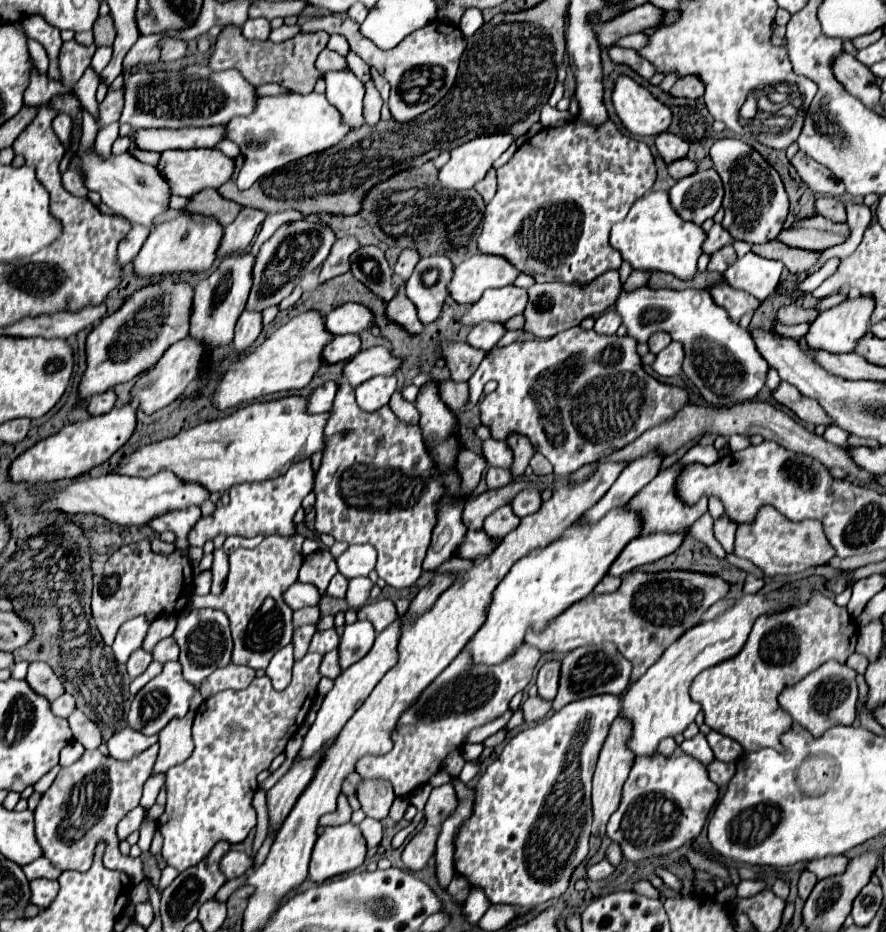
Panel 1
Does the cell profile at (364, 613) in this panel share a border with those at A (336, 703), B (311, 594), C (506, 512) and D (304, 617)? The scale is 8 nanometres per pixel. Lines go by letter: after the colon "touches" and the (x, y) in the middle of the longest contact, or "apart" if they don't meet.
A: touches (387, 626)
B: apart
C: apart
D: apart

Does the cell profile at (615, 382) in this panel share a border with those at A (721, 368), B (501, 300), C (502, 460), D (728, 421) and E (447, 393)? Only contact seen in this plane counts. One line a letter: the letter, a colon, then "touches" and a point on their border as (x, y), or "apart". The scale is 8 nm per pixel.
A: touches (633, 337)
B: apart
C: touches (498, 439)
D: touches (646, 431)
E: touches (466, 401)

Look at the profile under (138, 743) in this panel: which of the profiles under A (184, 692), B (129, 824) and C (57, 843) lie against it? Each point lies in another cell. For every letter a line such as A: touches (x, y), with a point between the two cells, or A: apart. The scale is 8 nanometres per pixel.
A: touches (141, 732)
B: apart
C: touches (131, 757)

